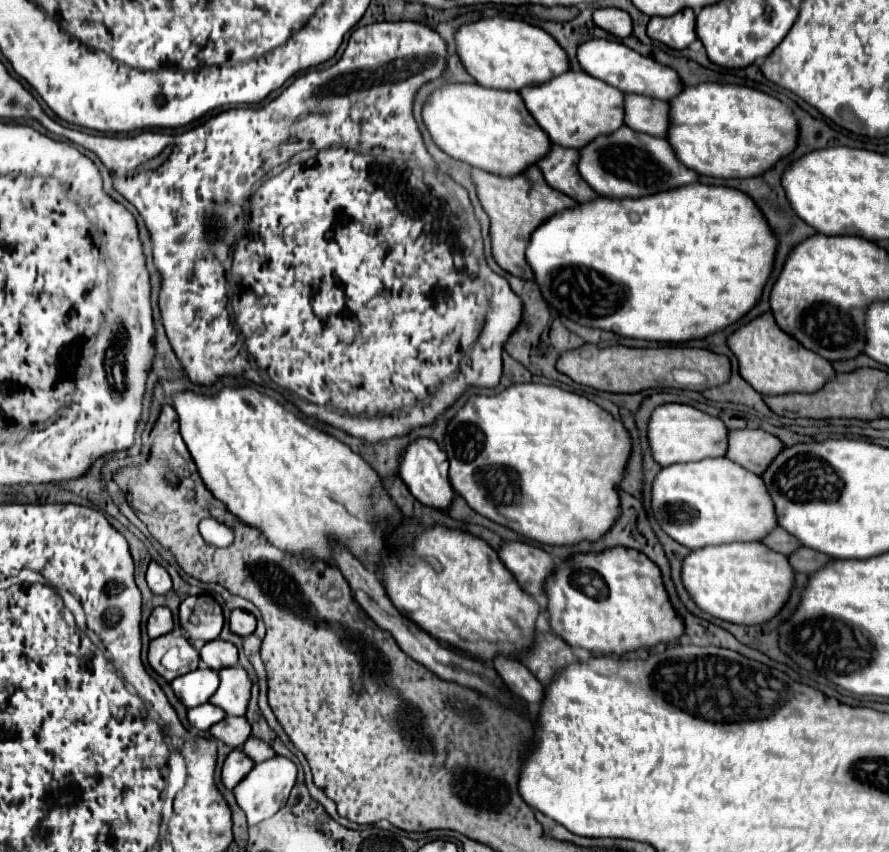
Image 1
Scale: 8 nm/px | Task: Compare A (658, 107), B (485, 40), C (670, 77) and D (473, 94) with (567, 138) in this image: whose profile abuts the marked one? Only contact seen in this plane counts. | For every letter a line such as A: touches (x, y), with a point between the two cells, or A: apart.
A: touches (623, 108)
B: touches (545, 80)
C: touches (603, 81)
D: touches (533, 117)

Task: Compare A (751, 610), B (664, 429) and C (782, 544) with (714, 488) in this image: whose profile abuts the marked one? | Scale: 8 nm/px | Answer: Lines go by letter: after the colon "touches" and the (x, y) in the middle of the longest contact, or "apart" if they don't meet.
A: touches (725, 543)
B: touches (692, 460)
C: touches (769, 532)

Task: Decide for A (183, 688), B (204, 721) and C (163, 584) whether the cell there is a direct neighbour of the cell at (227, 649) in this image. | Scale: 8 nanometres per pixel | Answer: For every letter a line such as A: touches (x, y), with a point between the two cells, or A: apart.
A: touches (209, 667)
B: apart
C: apart

